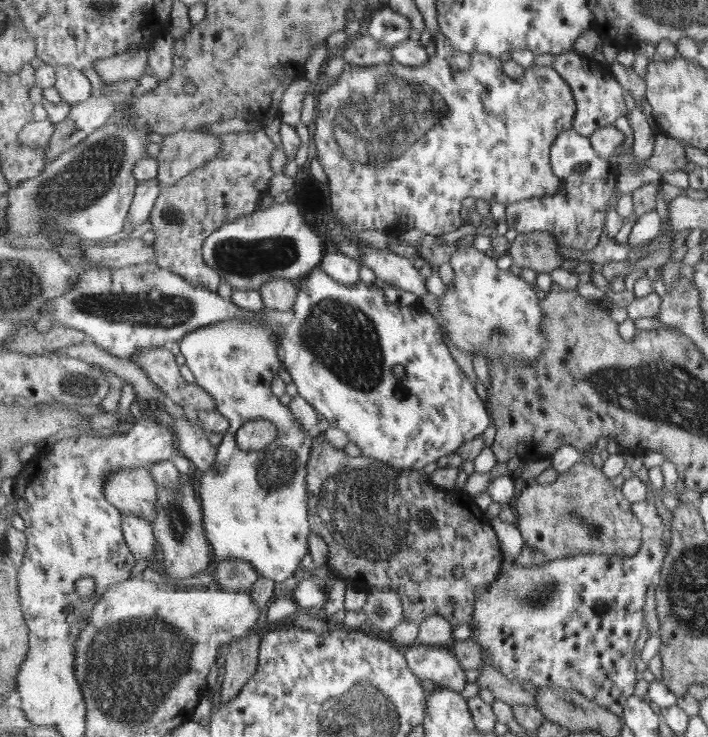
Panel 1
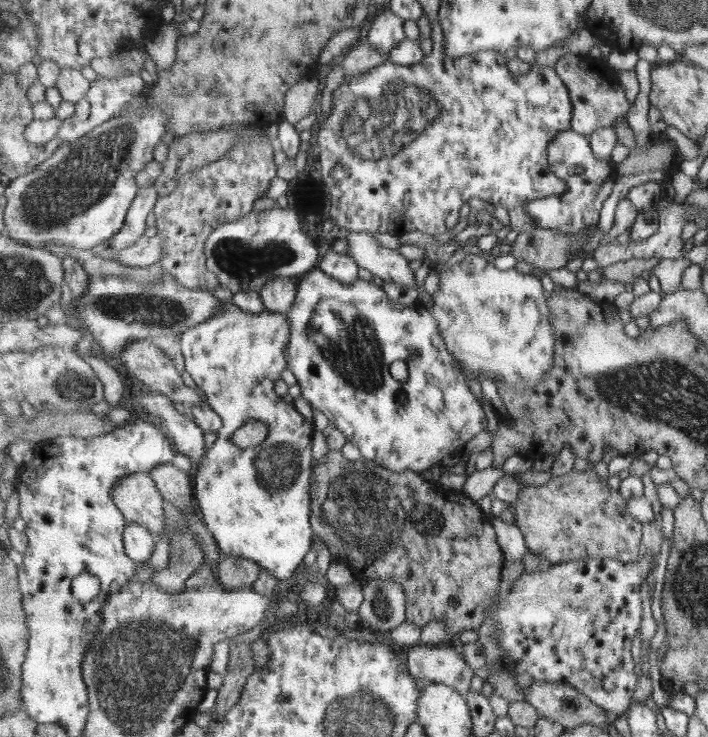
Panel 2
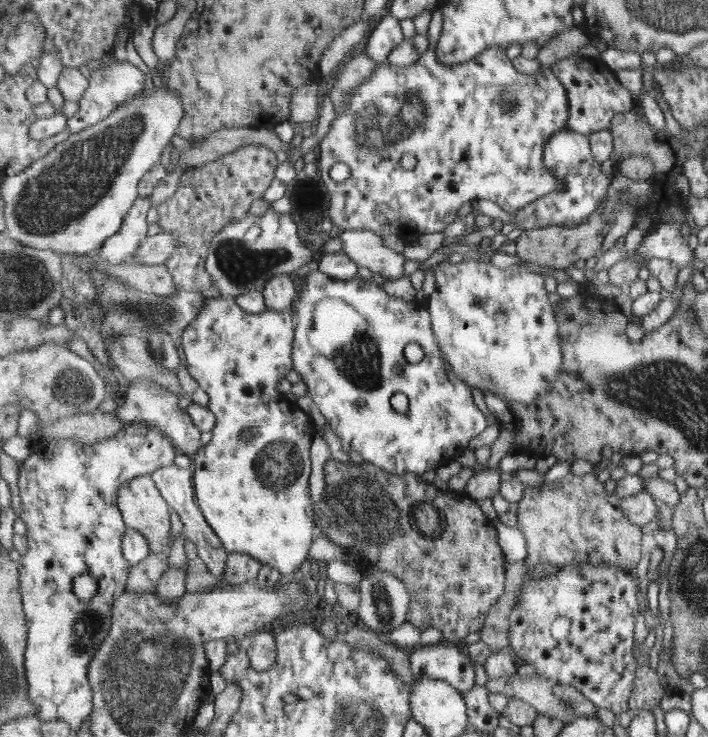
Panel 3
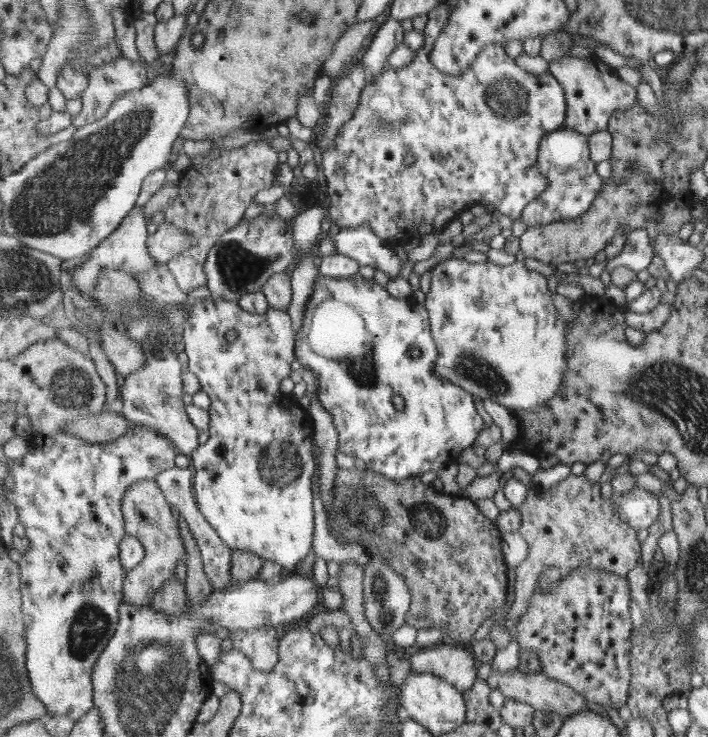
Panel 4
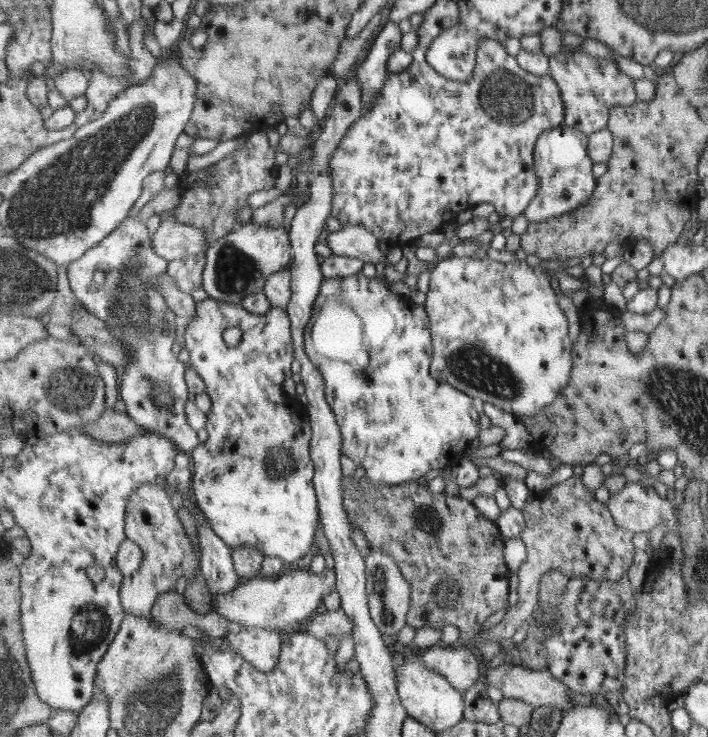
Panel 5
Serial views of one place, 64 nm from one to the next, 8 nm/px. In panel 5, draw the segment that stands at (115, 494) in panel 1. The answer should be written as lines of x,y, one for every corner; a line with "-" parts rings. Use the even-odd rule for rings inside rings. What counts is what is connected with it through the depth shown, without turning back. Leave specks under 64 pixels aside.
144,484
131,495
126,517
126,534
143,549
144,559
133,576
125,577
120,588
120,599
126,613
151,617
159,597
174,590
181,576
186,578
187,584
198,576
202,553
188,535
178,510
173,508
169,492
156,484

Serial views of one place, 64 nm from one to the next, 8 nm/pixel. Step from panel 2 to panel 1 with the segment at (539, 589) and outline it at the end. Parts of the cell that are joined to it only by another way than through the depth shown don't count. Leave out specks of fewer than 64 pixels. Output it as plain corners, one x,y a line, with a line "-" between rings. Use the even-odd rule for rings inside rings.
657,534
645,539
645,544
636,556
627,556
625,558
614,555
605,554
583,554
578,558
551,559
543,565
519,566
513,565
513,568
507,572
507,575
500,575
496,580
496,584
492,584
492,588
488,592
480,594
476,598
476,612
474,612
471,624
473,633
472,638
477,638
477,643
481,646
481,660
485,658
492,660
493,664
503,672
507,678
515,680
515,682
529,682
537,688
541,687
561,687
563,689
575,690
583,694
585,698
592,700
601,707
612,711
614,714
623,716
625,705
630,697
636,694
637,681
637,664
635,664
635,644
641,636
641,630
645,630
645,598
647,598
647,590
649,584
656,584
659,575
661,575
662,566
665,562
668,548
665,548
661,537

